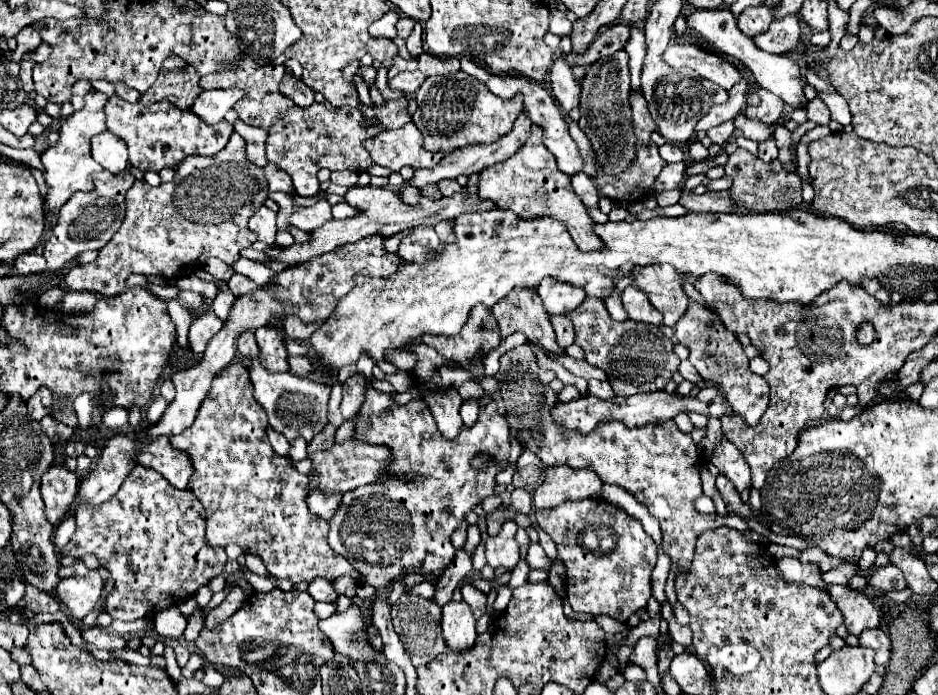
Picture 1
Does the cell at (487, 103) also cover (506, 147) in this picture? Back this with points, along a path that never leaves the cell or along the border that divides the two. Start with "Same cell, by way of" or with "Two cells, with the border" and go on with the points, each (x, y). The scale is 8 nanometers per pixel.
Two cells, with the border (444, 155), (458, 149), (465, 149), (470, 145), (477, 145), (478, 143), (489, 145), (496, 142), (513, 129), (516, 119), (524, 111)

